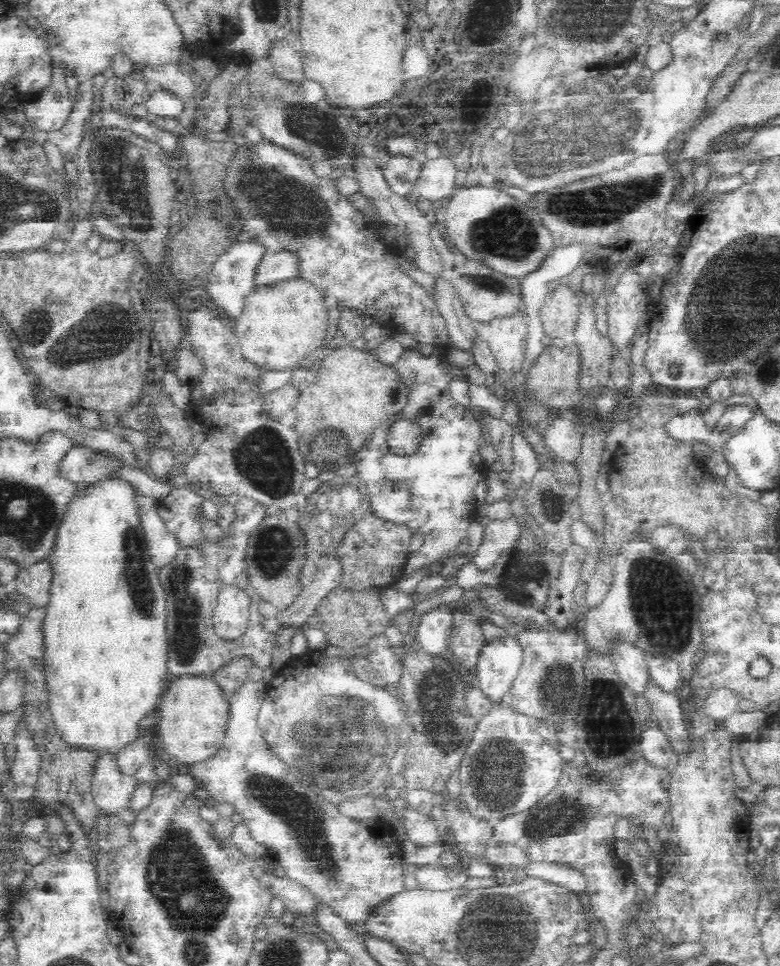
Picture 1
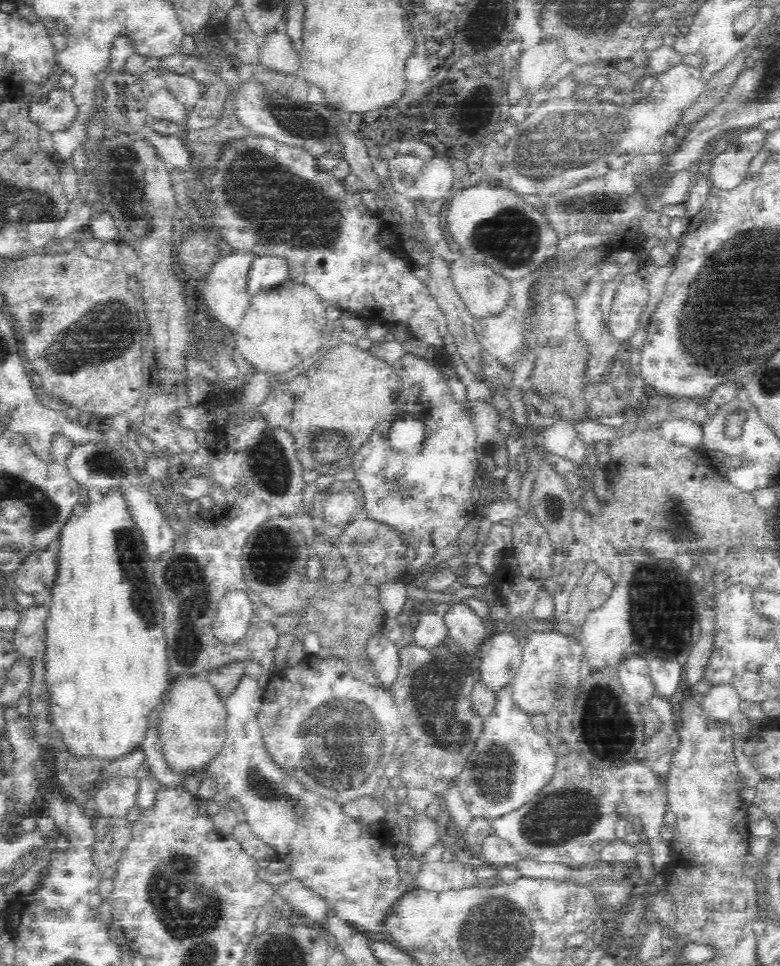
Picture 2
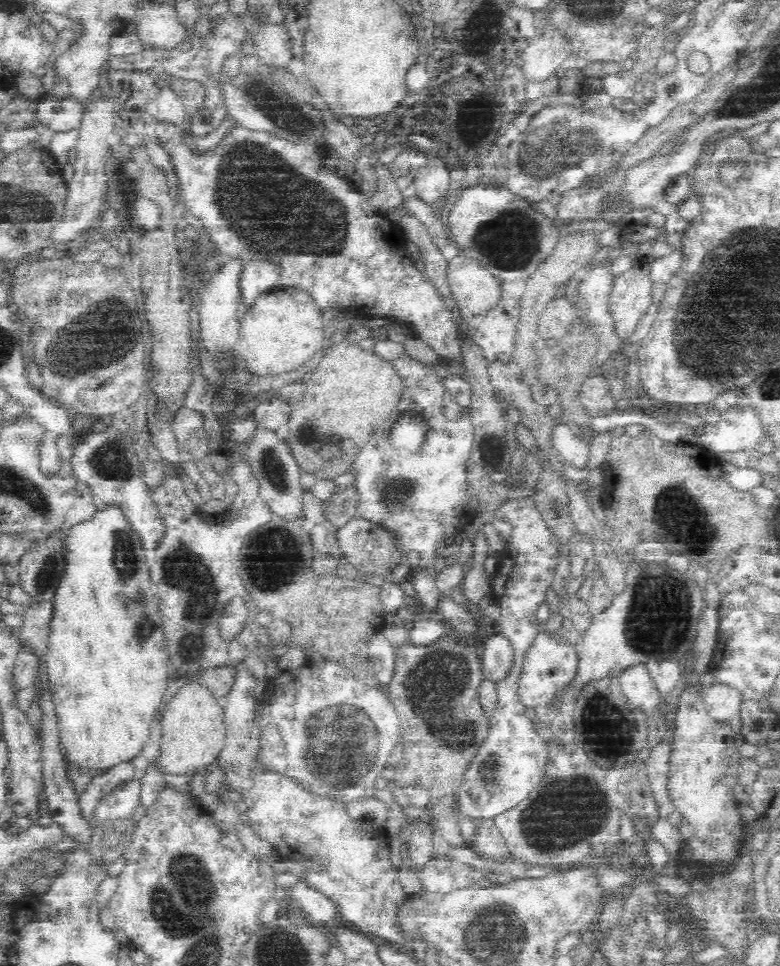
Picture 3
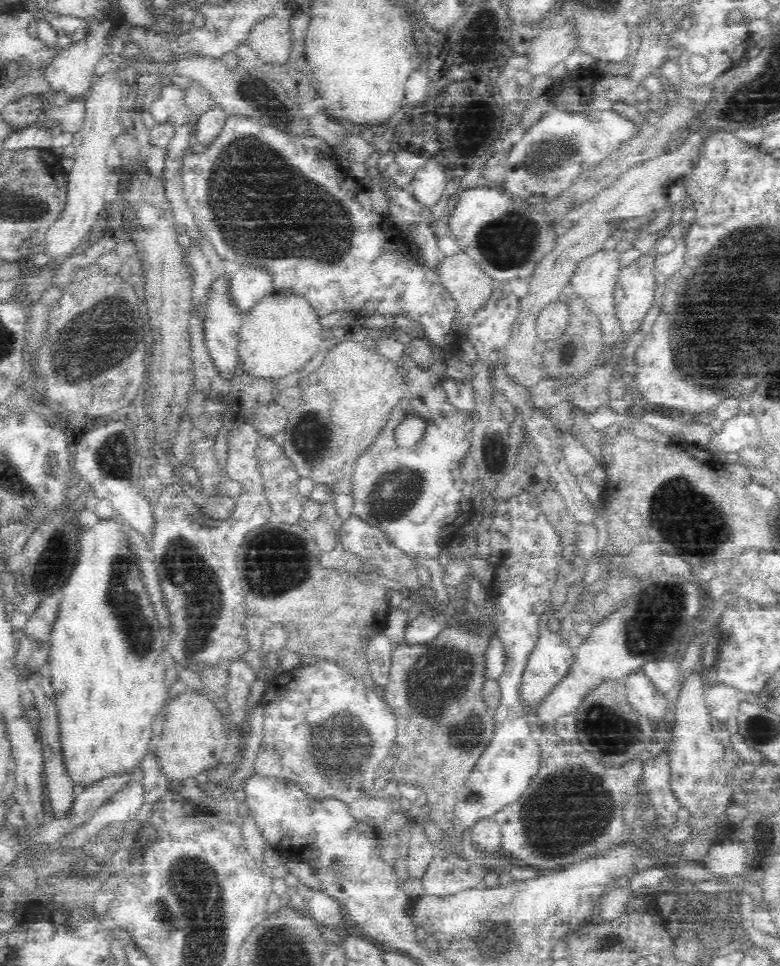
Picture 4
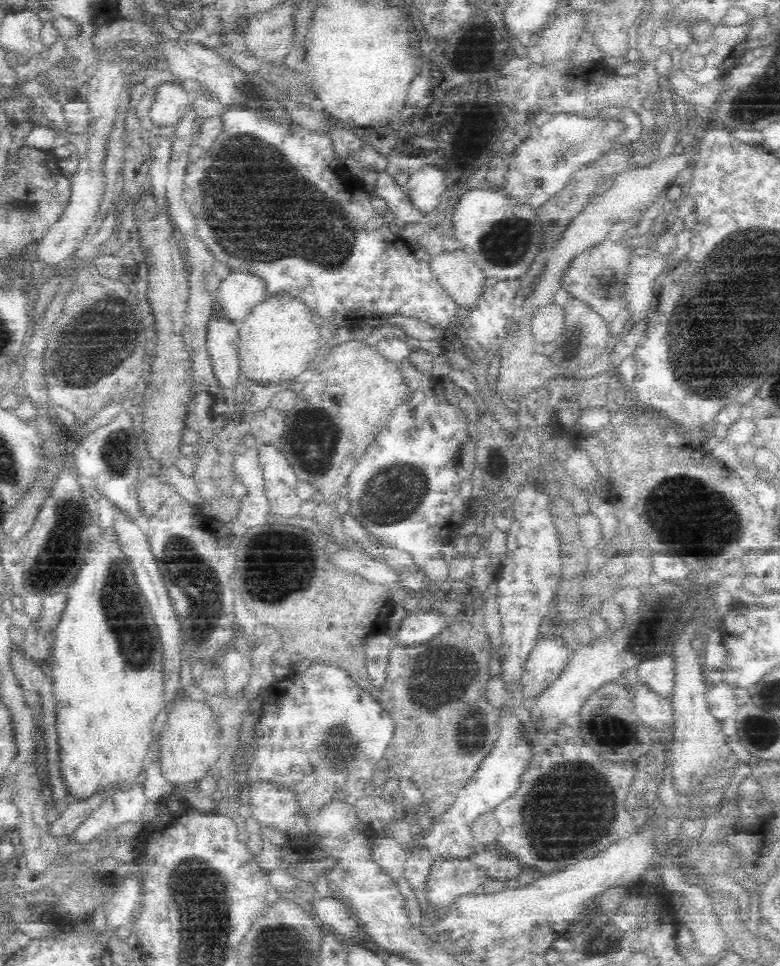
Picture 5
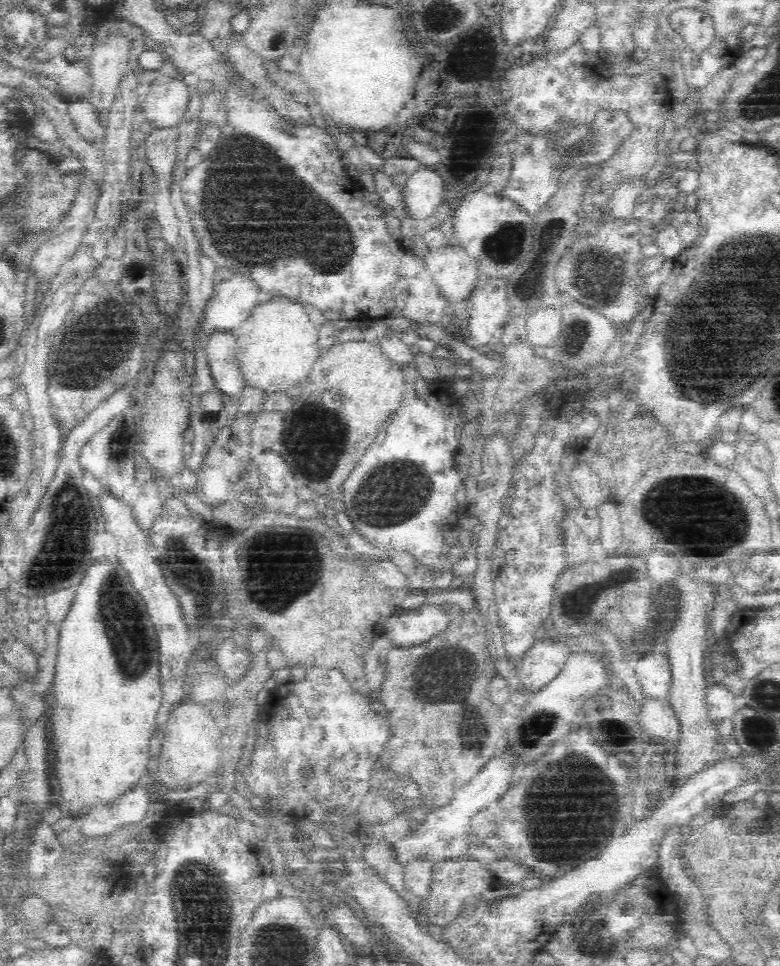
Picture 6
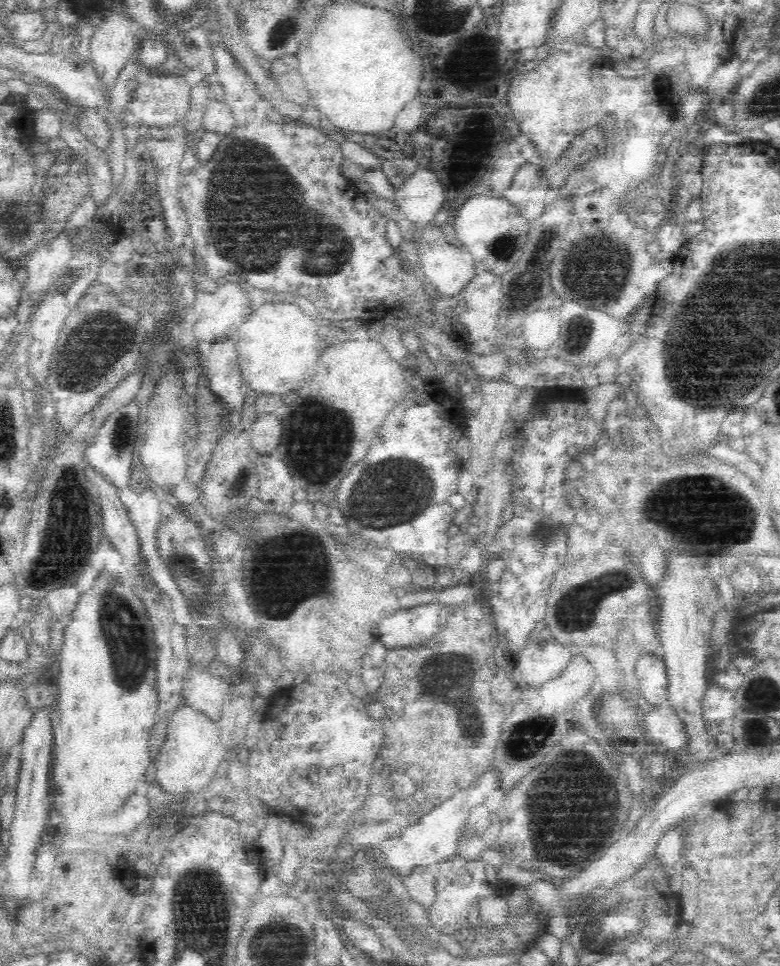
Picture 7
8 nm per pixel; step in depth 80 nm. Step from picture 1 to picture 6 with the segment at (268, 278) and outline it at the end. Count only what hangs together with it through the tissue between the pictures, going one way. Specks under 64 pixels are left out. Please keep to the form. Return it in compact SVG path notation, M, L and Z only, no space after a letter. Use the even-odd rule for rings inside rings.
M234 274L234 278L221 278L204 303L199 332L207 340L216 332L233 332L240 328L258 304L258 290L256 283L246 276Z

